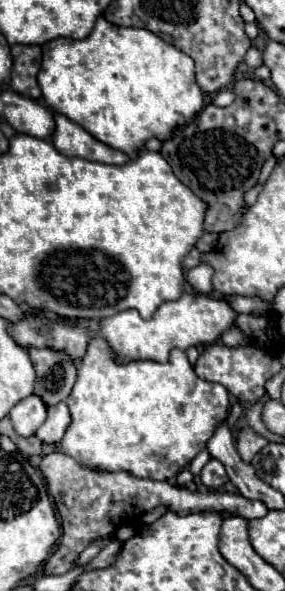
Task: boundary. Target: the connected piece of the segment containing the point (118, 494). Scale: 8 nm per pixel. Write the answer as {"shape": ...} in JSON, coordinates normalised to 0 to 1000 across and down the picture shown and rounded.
{"shape":[[[182,765],[147,775],[140,795],[168,816],[168,829],[189,839],[189,853],[204,860],[204,870],[218,876],[218,914],[196,927],[196,934],[168,944],[154,968],[161,971],[232,971],[253,964],[260,948],[274,937],[351,907],[372,907],[407,893],[407,880],[435,876],[435,866],[449,873],[477,873],[491,866],[526,866],[554,853],[596,856],[596,863],[625,870],[660,866],[709,866],[709,863],[758,863],[758,866],[800,866],[800,870],[842,870],[863,880],[919,876],[940,870],[940,860],[912,846],[870,846],[842,836],[800,836],[800,832],[667,832],[632,829],[604,822],[596,816],[547,816],[547,812],[498,812],[463,805],[456,799],[372,799],[337,792],[302,792],[274,785],[253,772],[225,765]]]}

